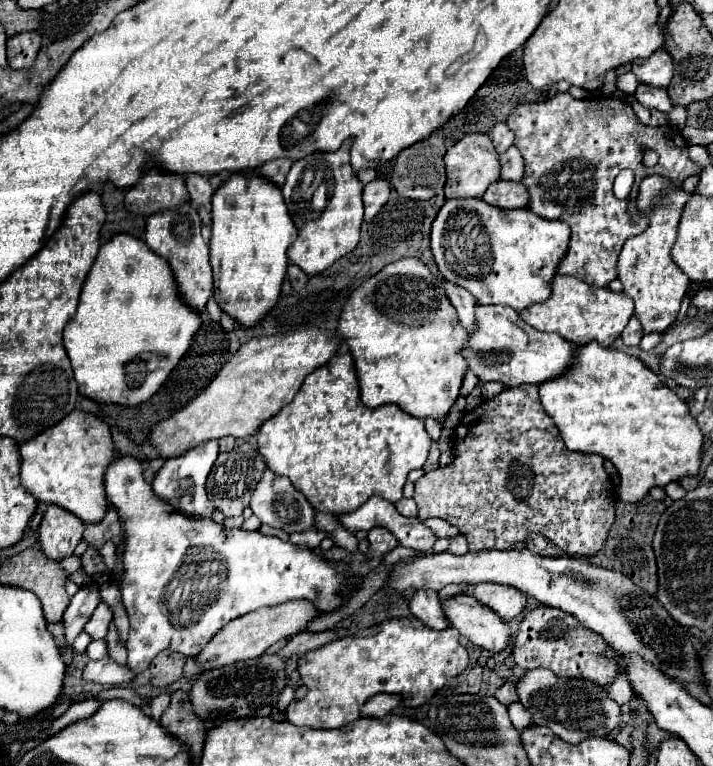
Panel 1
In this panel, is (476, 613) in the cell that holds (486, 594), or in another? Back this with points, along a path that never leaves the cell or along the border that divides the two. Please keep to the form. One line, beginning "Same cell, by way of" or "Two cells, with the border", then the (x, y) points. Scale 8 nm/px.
Two cells, with the border (473, 595), (477, 602), (480, 602), (483, 606), (488, 606), (495, 614), (498, 614), (506, 621)

